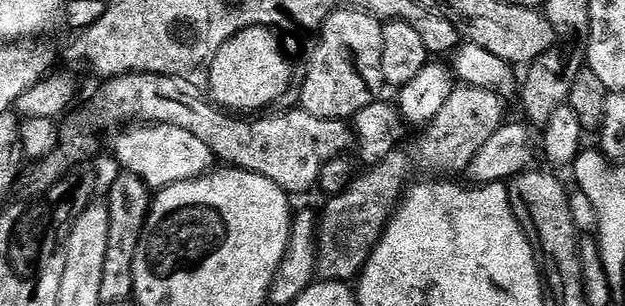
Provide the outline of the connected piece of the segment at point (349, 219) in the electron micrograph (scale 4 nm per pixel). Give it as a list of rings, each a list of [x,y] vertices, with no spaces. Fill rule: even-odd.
[[[470,87],[454,88],[453,94],[447,99],[447,103],[443,103],[443,107],[439,107],[439,115],[435,115],[433,120],[428,122],[428,124],[422,128],[425,130],[423,130],[414,141],[406,140],[403,147],[398,147],[394,153],[387,155],[377,165],[368,166],[368,168],[364,170],[366,173],[363,174],[362,177],[361,174],[354,176],[350,185],[348,185],[348,187],[345,188],[345,191],[339,194],[338,197],[328,198],[328,200],[324,202],[326,204],[325,210],[323,210],[322,213],[319,213],[319,228],[317,230],[317,277],[322,281],[343,281],[346,283],[360,278],[362,269],[365,268],[365,265],[369,261],[369,256],[373,254],[373,248],[381,242],[381,236],[385,234],[385,226],[389,224],[389,218],[393,216],[395,210],[400,206],[403,200],[403,194],[410,188],[408,185],[409,180],[413,177],[413,173],[417,177],[431,177],[427,179],[453,179],[456,178],[453,177],[456,173],[464,174],[466,170],[468,170],[471,159],[475,159],[475,155],[479,155],[479,147],[483,147],[483,143],[487,143],[487,139],[491,139],[491,135],[495,135],[495,131],[501,128],[503,120],[505,119],[503,118],[505,111],[501,105],[503,105],[502,100],[488,90],[474,89]]]

